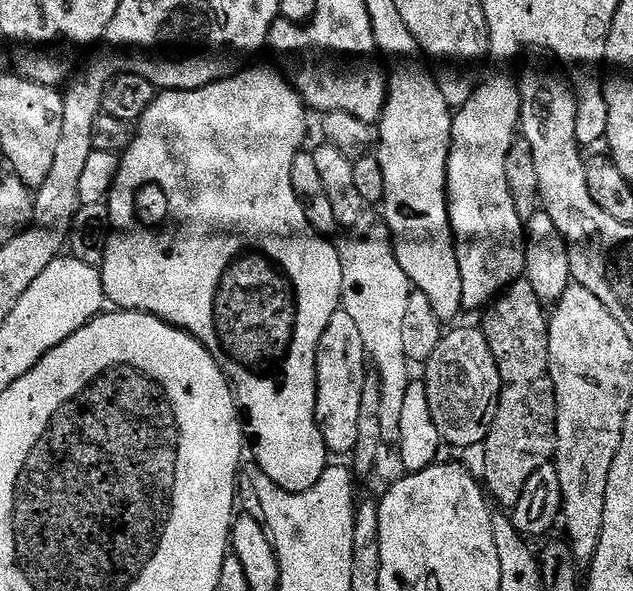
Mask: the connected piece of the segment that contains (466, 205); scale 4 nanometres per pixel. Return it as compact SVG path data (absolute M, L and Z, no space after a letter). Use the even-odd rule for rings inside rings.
M492 76L488 81L477 83L472 97L459 105L452 117L452 145L448 155L448 217L452 223L452 237L456 240L456 257L462 270L462 302L464 308L483 309L492 303L505 288L524 276L524 245L526 224L514 210L514 198L510 198L510 186L506 182L506 154L510 137L520 123L519 99L515 97L518 84L508 76Z

